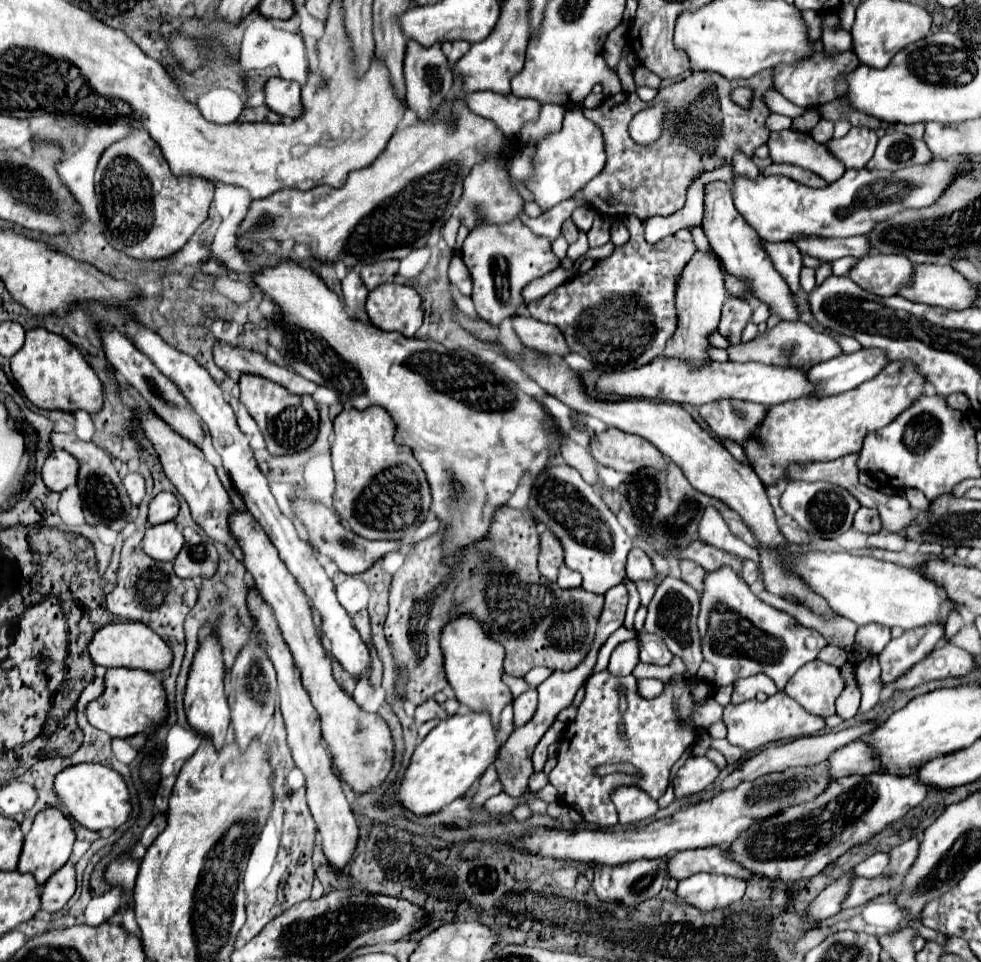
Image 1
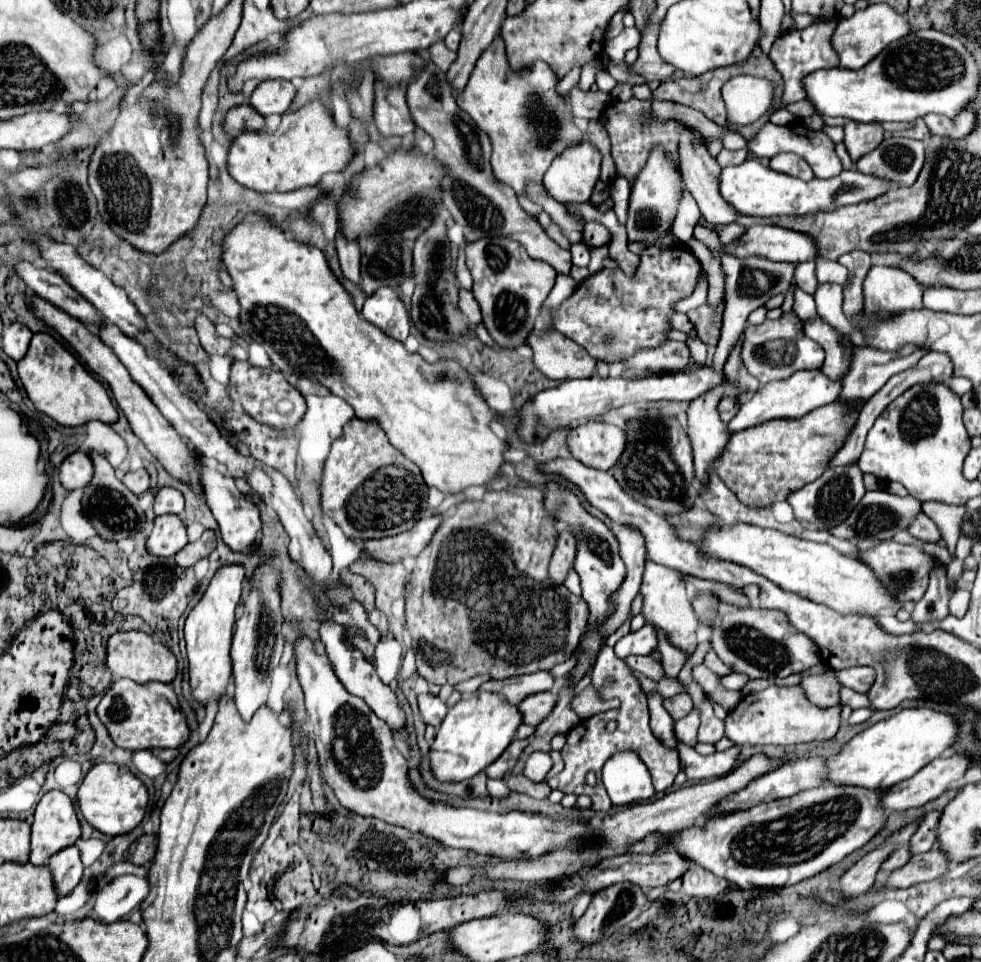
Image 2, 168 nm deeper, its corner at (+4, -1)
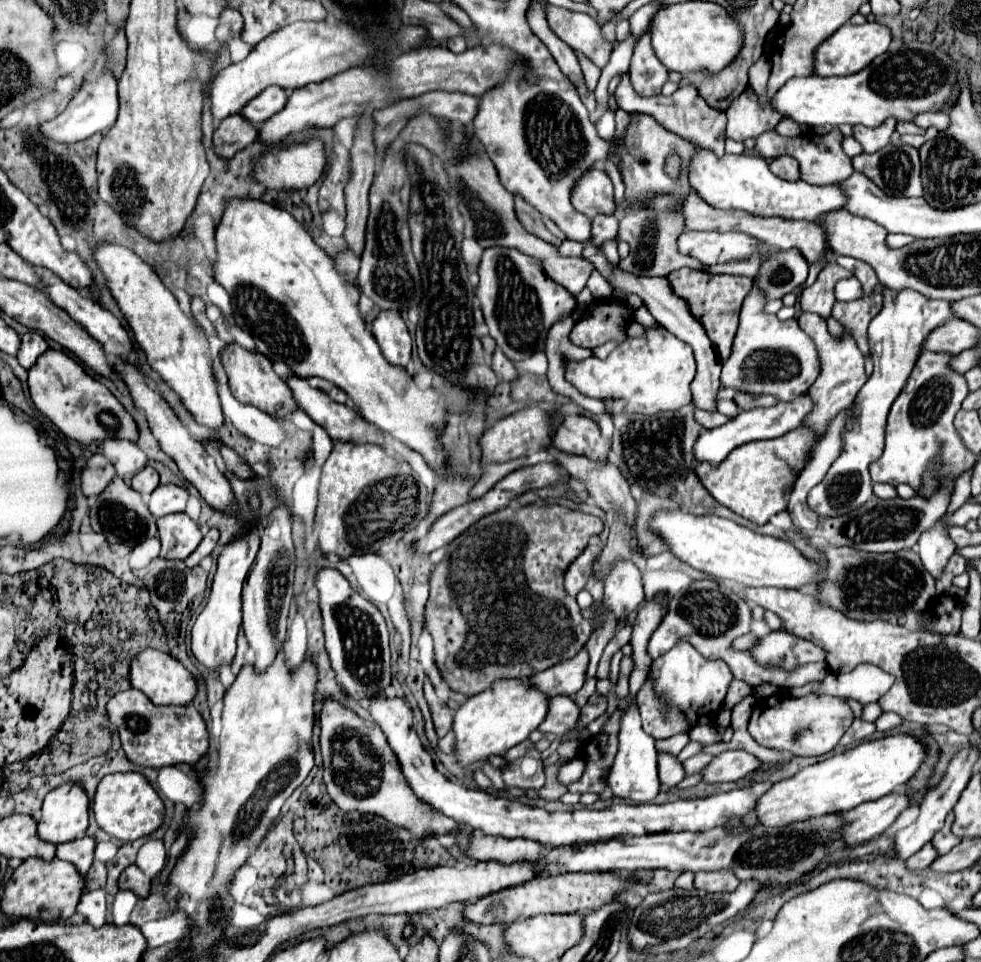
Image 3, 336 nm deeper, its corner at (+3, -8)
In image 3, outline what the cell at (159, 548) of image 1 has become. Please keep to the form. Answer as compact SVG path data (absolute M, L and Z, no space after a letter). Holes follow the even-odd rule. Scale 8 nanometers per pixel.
M168 514L158 520L160 532L160 558L186 560L202 540L202 532L194 520L186 514Z

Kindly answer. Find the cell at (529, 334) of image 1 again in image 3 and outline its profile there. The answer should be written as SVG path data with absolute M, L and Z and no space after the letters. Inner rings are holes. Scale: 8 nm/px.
M646 328L644 338L628 338L614 348L606 360L594 356L586 360L564 358L566 380L590 398L626 398L626 412L654 414L660 410L676 410L692 402L690 382L694 380L696 364L688 344L672 336L666 328Z

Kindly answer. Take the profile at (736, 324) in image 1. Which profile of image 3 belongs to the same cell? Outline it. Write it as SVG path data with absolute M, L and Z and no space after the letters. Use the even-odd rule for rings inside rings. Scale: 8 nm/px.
M736 392L734 394L734 402L740 406L740 410L752 410L752 408L758 408L758 406L772 406L778 400L774 396L770 396L770 404L768 404L764 400L764 396L752 396L748 392Z

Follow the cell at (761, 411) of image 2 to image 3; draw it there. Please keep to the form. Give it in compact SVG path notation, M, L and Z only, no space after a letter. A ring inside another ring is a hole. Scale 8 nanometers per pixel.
M806 392L796 396L796 400L790 400L790 402L778 402L770 408L752 408L748 412L740 412L736 418L730 418L724 426L706 430L704 436L700 436L696 446L694 446L694 456L700 462L710 462L716 466L740 444L754 442L754 440L778 438L778 436L784 436L786 432L802 426L804 416L808 416L808 412L812 412L812 400L808 398Z

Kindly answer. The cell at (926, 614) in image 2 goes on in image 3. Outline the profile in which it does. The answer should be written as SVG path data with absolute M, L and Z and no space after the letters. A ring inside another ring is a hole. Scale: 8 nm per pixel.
M938 520L932 530L924 532L920 536L918 546L920 546L918 554L920 554L920 560L922 560L924 568L932 574L934 580L938 580L940 574L944 572L950 556L956 550L954 542L946 534L946 524L942 520Z

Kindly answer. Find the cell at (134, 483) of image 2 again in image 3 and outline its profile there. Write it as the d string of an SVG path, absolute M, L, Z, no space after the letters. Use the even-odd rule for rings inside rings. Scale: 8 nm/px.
M146 466L144 470L140 470L130 480L130 488L134 488L136 492L140 492L144 498L148 498L154 492L156 486L158 486L158 472L152 466Z

